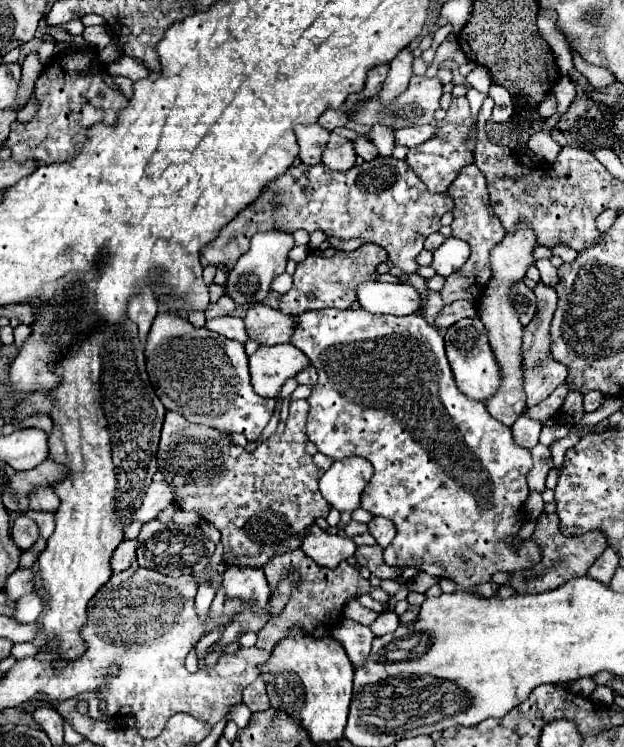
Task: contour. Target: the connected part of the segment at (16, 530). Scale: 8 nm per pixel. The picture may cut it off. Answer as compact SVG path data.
M20 514L14 520L14 524L12 524L12 538L18 544L18 548L28 550L30 546L34 546L34 542L38 540L38 536L40 536L38 534L38 526L36 526L36 522L30 516Z

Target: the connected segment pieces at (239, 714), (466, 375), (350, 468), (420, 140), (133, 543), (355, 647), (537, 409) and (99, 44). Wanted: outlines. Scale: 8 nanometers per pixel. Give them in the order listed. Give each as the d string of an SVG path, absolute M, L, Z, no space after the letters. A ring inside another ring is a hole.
M238 704L236 708L232 708L232 710L230 710L230 718L236 722L238 730L244 730L244 728L248 726L250 718L252 718L252 712L248 710L248 706L246 706L246 704Z
M478 316L464 318L456 324L452 324L444 332L444 342L446 342L446 356L448 356L448 362L450 362L450 368L454 372L454 380L458 384L460 392L464 392L472 400L486 402L490 396L494 396L500 390L500 386L502 386L500 364L498 364L494 350L490 346L488 332Z
M360 456L334 460L318 480L322 496L338 512L354 512L360 508L360 494L372 476L372 464Z
M434 124L402 128L402 130L396 130L396 144L408 146L408 148L416 148L416 146L424 144L426 140L430 140L432 136L436 136L436 132L438 132L438 128Z
M124 540L124 544L120 544L120 548L116 548L116 552L112 554L112 570L114 572L128 570L136 562L136 548L138 540Z
M344 618L332 630L332 636L344 646L344 650L346 650L346 654L348 654L354 668L366 664L366 658L368 658L370 648L372 648L372 640L376 638L374 632L368 626L362 626L354 620Z
M560 384L544 402L540 402L540 404L534 406L534 408L528 408L524 414L526 414L528 418L538 420L538 422L544 424L546 420L554 418L554 416L560 412L560 408L562 408L562 404L564 404L564 400L566 400L566 394L568 394L568 386L566 386L566 384Z
M96 26L96 28L86 28L84 30L84 34L82 34L82 38L84 38L84 42L88 42L88 44L92 44L94 48L104 48L108 42L110 42L110 32L108 30L102 30L100 26Z

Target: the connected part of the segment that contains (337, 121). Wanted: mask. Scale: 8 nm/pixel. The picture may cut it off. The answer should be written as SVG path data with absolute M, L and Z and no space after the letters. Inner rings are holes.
M326 110L326 112L320 116L318 122L322 124L322 128L334 130L336 126L344 126L344 124L348 122L348 118L346 118L344 112L340 112L340 110Z

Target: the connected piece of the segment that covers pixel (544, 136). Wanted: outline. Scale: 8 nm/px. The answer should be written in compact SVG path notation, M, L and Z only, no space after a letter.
M538 130L536 134L532 134L532 138L528 140L528 148L534 152L535 156L546 160L546 162L552 162L556 160L558 152L560 152L560 144L556 144L552 139L551 132L544 132L544 130Z

